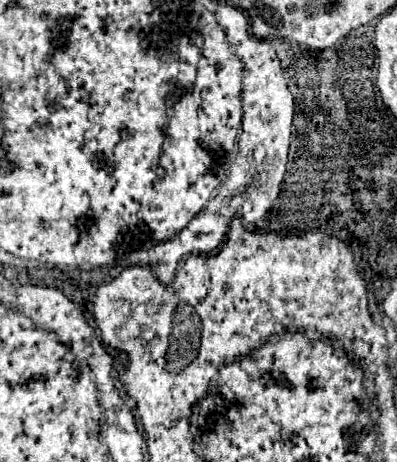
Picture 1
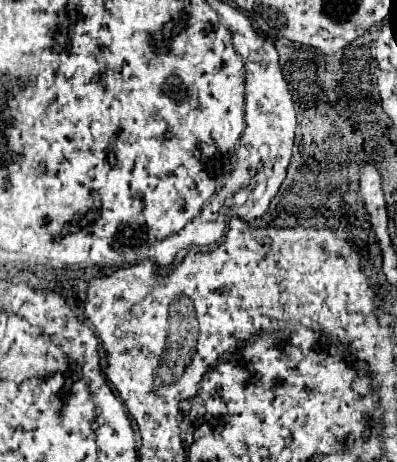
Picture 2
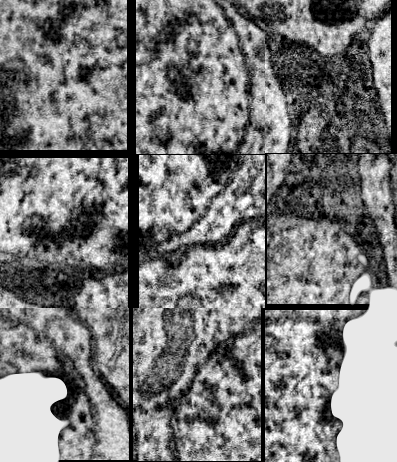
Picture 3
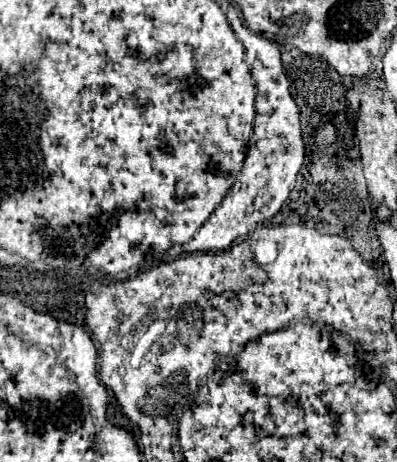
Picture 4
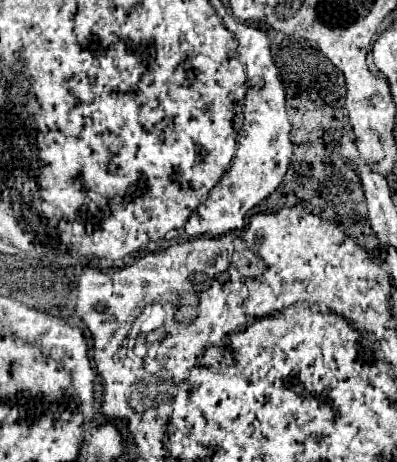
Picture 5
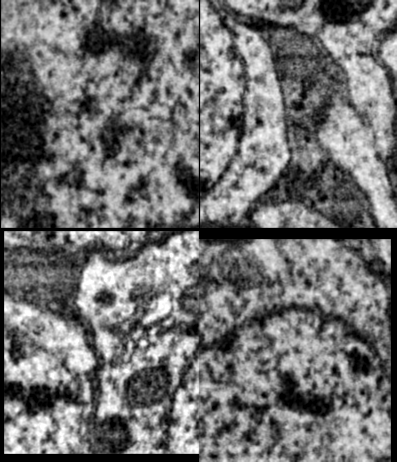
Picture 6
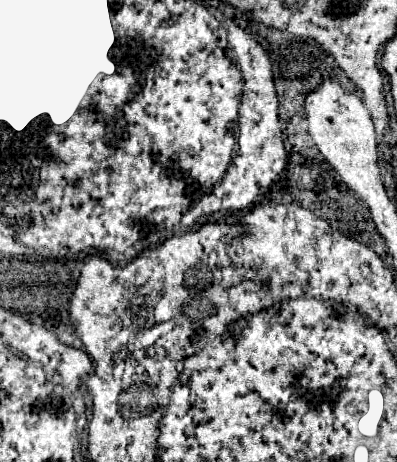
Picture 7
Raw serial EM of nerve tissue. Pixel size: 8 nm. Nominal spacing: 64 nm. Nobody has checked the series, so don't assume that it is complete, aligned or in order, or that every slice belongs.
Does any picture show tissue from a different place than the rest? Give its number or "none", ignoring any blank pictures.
none

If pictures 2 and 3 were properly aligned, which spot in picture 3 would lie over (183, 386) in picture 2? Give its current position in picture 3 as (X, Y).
(179, 385)

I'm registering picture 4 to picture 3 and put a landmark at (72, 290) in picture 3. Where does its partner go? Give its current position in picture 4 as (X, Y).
(83, 296)

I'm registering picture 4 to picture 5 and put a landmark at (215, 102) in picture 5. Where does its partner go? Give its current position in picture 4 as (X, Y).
(224, 114)

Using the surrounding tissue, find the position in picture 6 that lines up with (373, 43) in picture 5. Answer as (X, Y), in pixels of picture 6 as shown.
(374, 40)

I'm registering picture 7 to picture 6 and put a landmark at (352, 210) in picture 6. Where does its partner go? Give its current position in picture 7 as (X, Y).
(351, 213)

